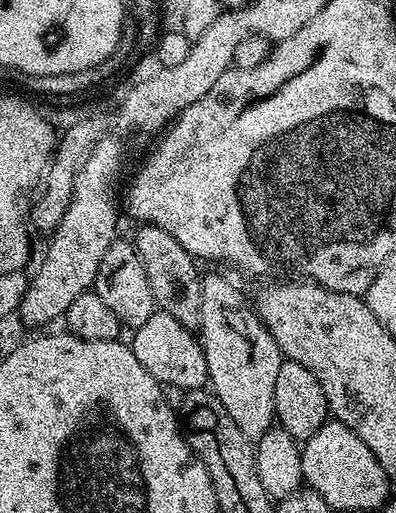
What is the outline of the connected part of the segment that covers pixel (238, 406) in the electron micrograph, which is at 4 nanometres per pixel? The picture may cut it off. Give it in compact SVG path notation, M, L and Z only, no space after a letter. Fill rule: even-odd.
M220 274L203 275L200 287L202 288L202 316L198 327L200 346L206 356L208 369L208 382L212 393L222 400L222 408L230 412L230 420L238 424L242 436L255 444L260 441L266 432L273 429L276 422L276 409L274 408L274 384L278 381L278 368L282 355L274 336L264 327L264 320L256 313L255 305L244 299L244 294L228 278Z

